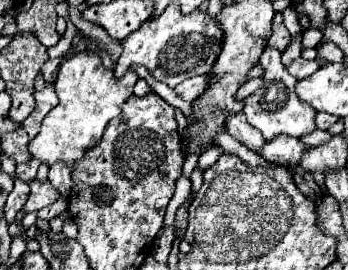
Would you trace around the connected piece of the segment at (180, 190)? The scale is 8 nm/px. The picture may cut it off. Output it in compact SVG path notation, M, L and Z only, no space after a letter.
M181 175L176 182L173 197L171 198L167 206L163 226L169 227L174 225L177 209L189 197L190 190L191 190L191 181L188 178Z

